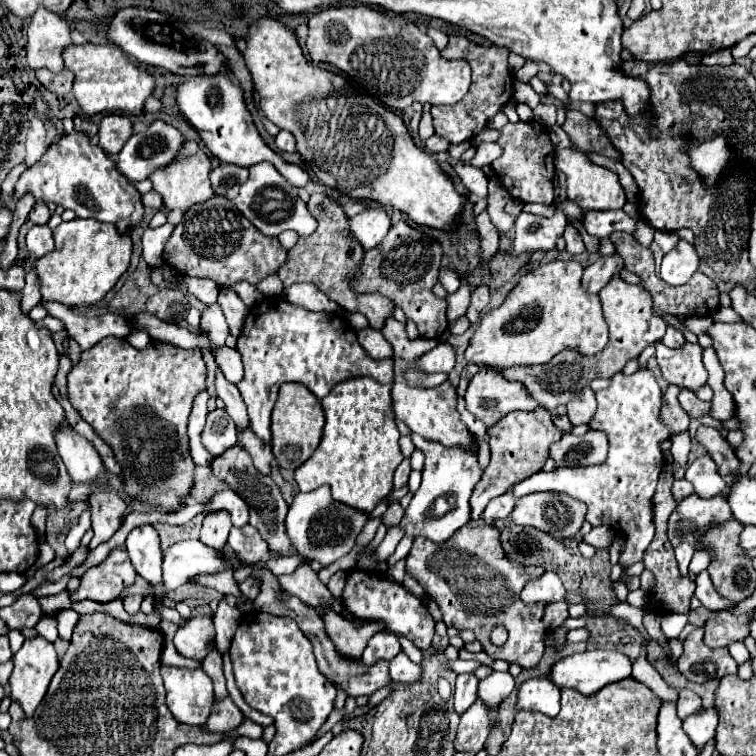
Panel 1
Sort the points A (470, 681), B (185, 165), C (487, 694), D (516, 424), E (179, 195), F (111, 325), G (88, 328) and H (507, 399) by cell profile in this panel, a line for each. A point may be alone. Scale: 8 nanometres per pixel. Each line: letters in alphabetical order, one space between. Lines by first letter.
A
B E
C
D
F G
H

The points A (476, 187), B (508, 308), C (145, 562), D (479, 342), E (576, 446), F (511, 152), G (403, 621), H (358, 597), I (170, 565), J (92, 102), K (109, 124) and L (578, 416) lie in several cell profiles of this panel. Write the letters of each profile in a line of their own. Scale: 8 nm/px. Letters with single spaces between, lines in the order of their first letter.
A
B D
C
E
F
G H
I
J
K
L

